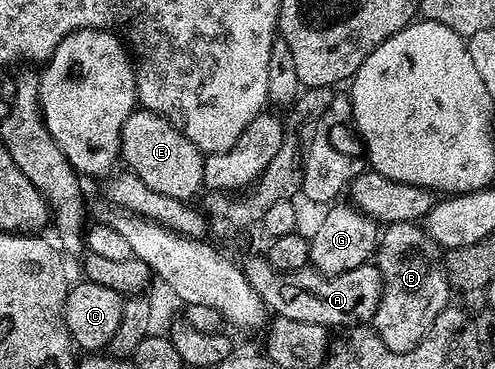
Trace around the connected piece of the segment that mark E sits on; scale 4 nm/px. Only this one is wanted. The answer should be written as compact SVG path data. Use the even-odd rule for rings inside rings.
M137 109L126 117L126 125L122 125L122 137L120 138L120 159L127 170L133 171L154 193L166 193L166 197L183 199L185 201L195 200L195 195L201 194L204 187L204 155L182 132L174 129L170 121L166 121L158 113Z

